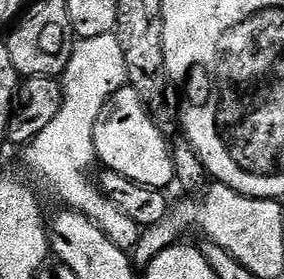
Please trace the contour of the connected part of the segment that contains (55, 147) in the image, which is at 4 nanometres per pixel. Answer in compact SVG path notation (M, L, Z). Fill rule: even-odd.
M114 34L96 35L96 39L81 39L74 50L69 50L66 70L60 73L62 82L62 106L56 119L25 146L26 161L42 176L42 181L62 200L63 206L77 209L91 217L105 233L110 235L116 247L130 251L138 241L139 226L120 212L102 193L97 184L86 174L86 168L95 164L94 128L96 119L106 100L113 93L127 88L124 51L120 51L120 39Z

